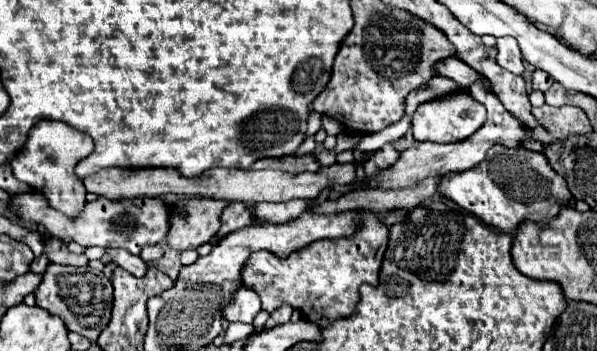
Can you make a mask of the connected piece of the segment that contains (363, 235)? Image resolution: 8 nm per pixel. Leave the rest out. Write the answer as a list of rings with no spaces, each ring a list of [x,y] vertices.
[[[368,217],[368,221],[364,223],[364,229],[360,229],[360,233],[356,233],[356,237],[320,239],[320,241],[306,245],[306,249],[294,251],[286,259],[272,257],[272,253],[256,253],[256,257],[252,257],[252,265],[248,265],[248,269],[244,269],[242,281],[248,289],[258,293],[264,311],[274,313],[280,305],[292,305],[292,309],[300,311],[304,319],[314,321],[320,327],[328,327],[336,319],[348,317],[354,311],[356,303],[360,301],[358,287],[362,283],[368,283],[372,287],[378,285],[378,273],[380,273],[380,265],[382,265],[386,247],[388,247],[388,229],[384,229],[384,225],[380,225],[380,221],[372,221],[372,217]]]

